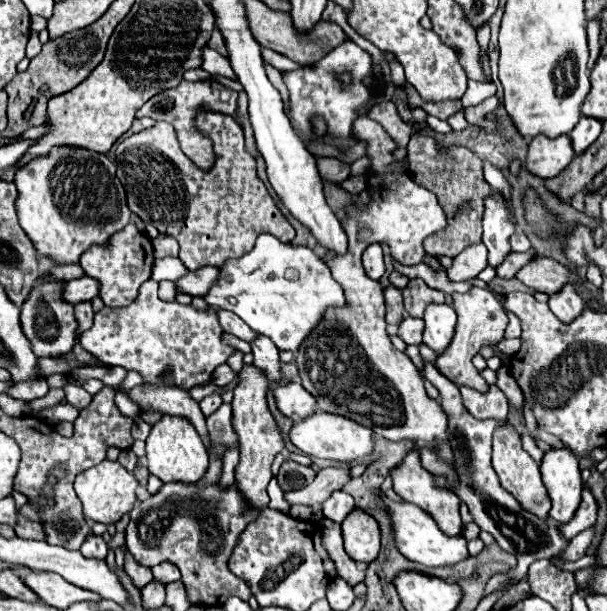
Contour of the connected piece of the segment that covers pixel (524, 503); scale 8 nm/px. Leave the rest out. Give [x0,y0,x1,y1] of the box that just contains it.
[492,424,551,520]

